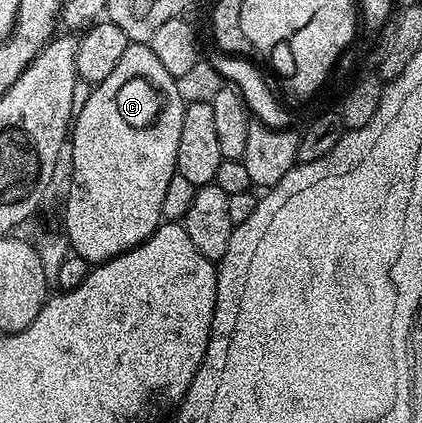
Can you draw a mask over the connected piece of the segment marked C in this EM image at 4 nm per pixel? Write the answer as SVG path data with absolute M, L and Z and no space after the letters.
M131 43L128 44L125 55L121 55L121 60L117 67L113 67L113 72L103 80L100 85L94 86L85 99L85 103L74 114L73 124L69 130L69 157L71 153L71 186L67 189L67 210L63 213L62 228L67 234L70 248L74 256L83 257L92 263L102 263L112 261L117 255L137 247L142 241L149 240L156 229L163 221L163 212L161 211L161 202L165 199L165 190L169 187L169 179L177 172L175 164L177 163L177 142L181 140L181 119L185 102L183 96L179 94L179 82L176 77L169 75L165 71L165 66L161 64L157 55L153 55L150 44Z

